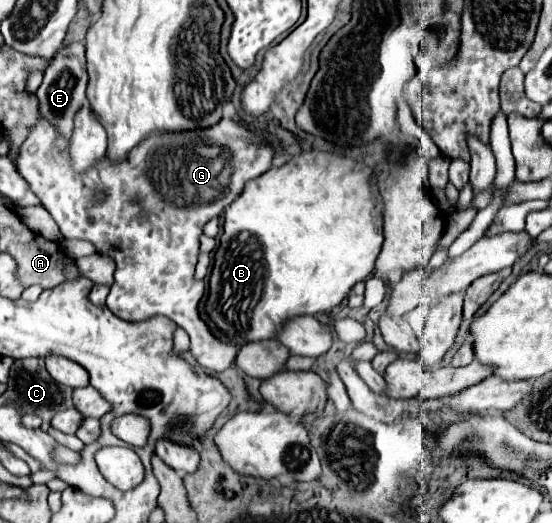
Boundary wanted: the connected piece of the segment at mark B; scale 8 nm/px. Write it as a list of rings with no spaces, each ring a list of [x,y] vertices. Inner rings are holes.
[[[303,152],[281,168],[251,180],[243,194],[225,208],[225,232],[215,252],[205,298],[207,316],[229,344],[241,348],[249,342],[275,338],[283,324],[295,316],[313,316],[335,308],[359,280],[373,272],[375,258],[381,252],[383,232],[377,220],[373,222],[373,212],[371,168],[329,152]]]

